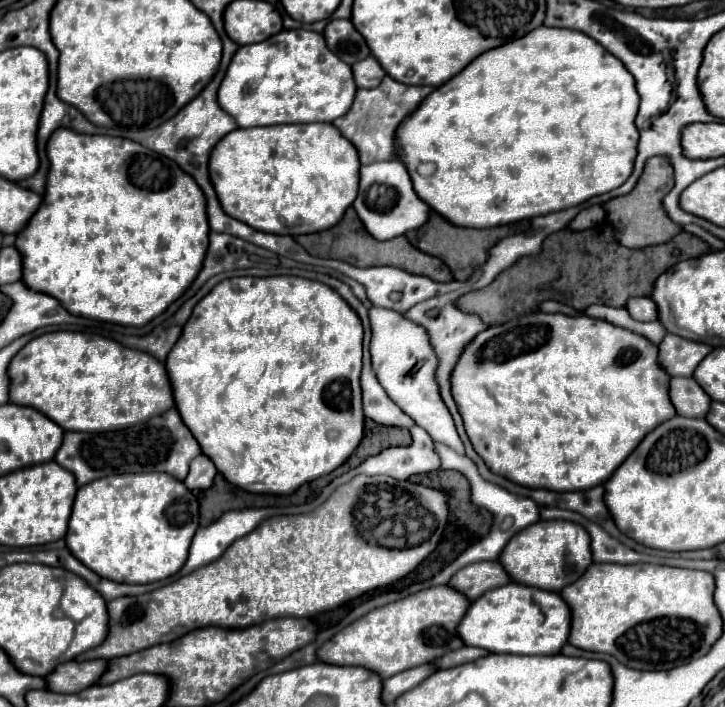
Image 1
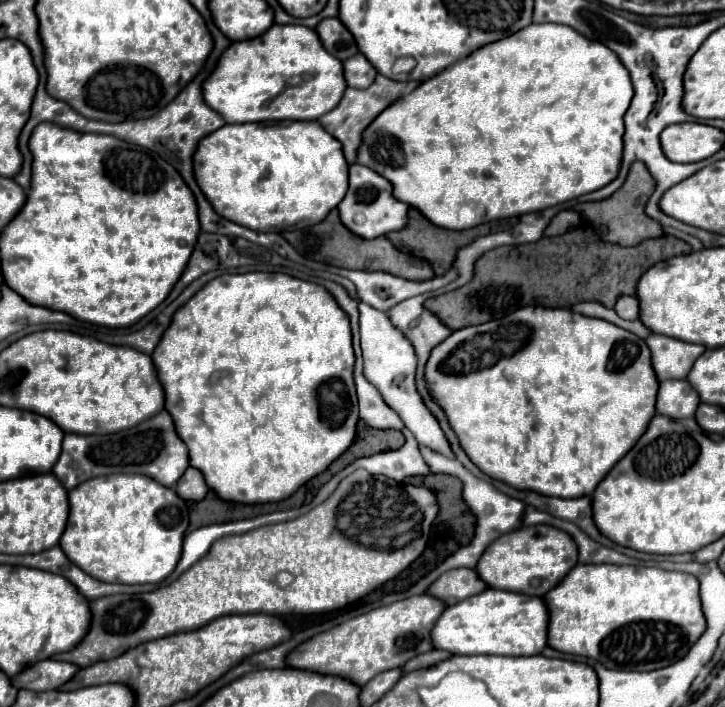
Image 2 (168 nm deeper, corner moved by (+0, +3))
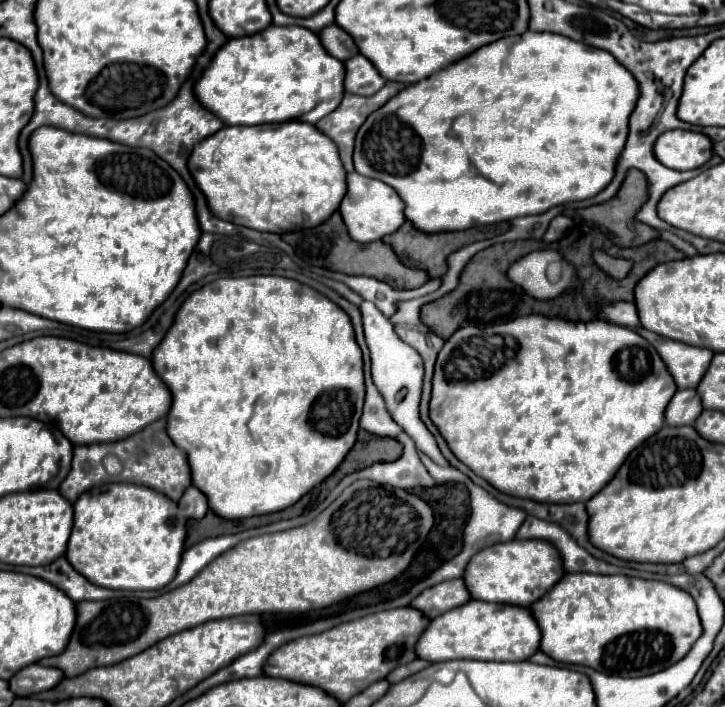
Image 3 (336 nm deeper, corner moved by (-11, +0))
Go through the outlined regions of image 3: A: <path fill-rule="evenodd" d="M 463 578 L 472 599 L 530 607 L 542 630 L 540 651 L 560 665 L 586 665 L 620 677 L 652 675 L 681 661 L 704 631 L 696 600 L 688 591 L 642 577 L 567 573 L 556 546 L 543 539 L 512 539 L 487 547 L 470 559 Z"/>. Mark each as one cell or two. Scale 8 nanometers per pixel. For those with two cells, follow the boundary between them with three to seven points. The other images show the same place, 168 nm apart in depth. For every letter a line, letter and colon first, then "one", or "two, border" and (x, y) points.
A: two, border (567, 574), (548, 590), (529, 606)

